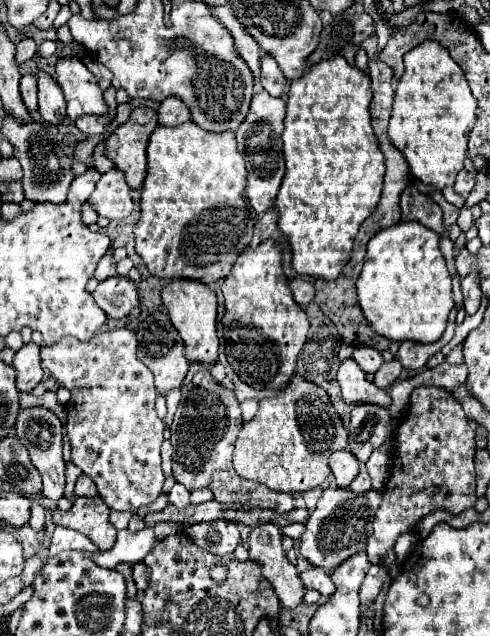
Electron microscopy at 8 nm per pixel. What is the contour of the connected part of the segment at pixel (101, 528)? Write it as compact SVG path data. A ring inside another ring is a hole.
M100 496L96 498L76 498L74 506L68 511L56 509L52 522L56 526L72 528L86 534L100 552L106 552L116 542L116 528L108 520L110 508Z

